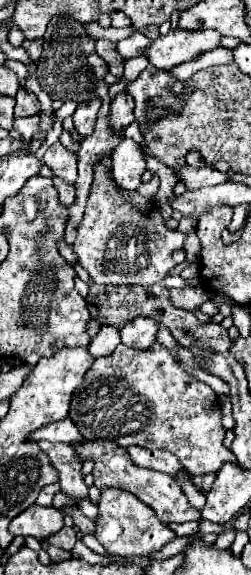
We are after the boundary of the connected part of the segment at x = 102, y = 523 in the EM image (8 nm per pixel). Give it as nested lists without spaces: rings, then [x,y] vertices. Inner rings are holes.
[[[104,490],[98,506],[98,522],[96,522],[96,538],[106,548],[108,554],[118,556],[142,556],[148,558],[164,548],[168,542],[176,538],[176,534],[158,520],[152,508],[142,504],[136,496],[122,490]]]

